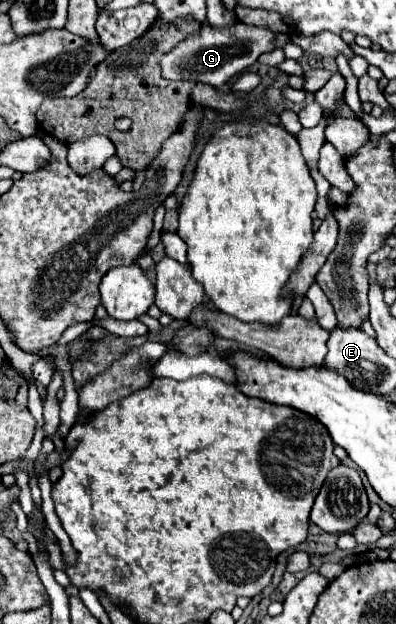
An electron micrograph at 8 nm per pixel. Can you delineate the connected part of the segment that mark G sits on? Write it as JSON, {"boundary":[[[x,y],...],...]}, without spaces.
{"boundary":[[[205,23],[199,35],[187,37],[171,53],[163,55],[161,59],[163,77],[165,79],[191,79],[191,81],[201,81],[211,87],[219,87],[225,81],[229,81],[233,75],[253,65],[261,53],[273,51],[273,37],[275,33],[263,27],[253,27],[245,23],[237,23],[233,27],[223,27],[223,29],[215,29]]]}

